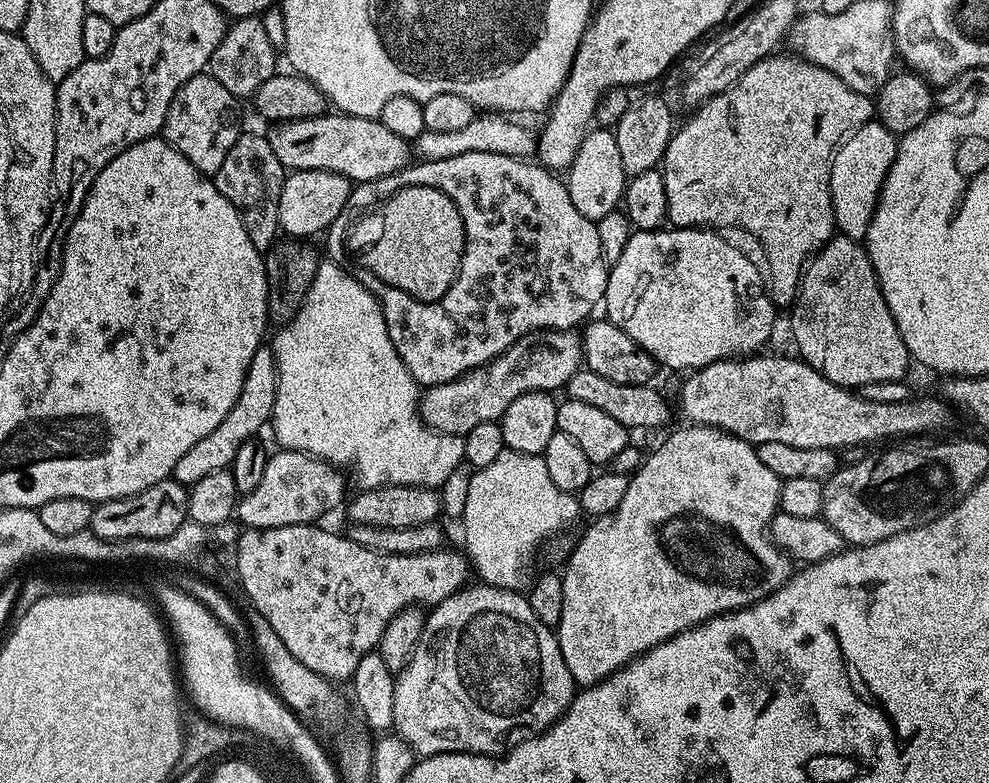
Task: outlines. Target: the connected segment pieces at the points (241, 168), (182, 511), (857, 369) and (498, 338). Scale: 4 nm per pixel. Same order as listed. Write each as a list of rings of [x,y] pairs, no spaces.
[[[245,131],[230,146],[230,154],[222,161],[222,166],[214,174],[218,190],[238,210],[250,242],[262,254],[270,251],[278,239],[280,223],[278,222],[278,198],[282,194],[286,169],[278,162],[278,154],[270,146],[267,135],[255,136]]]
[[[171,478],[158,482],[133,496],[99,501],[92,509],[92,531],[100,540],[119,542],[130,538],[166,538],[188,520],[189,489]]]
[[[833,235],[832,239],[808,261],[804,275],[800,277],[800,290],[796,294],[796,303],[791,305],[790,312],[792,312],[792,336],[796,339],[797,350],[800,351],[797,352],[799,359],[803,360],[804,363],[808,364],[814,370],[818,370],[818,374],[830,378],[830,382],[834,382],[843,388],[863,390],[867,384],[873,384],[874,382],[894,382],[895,380],[904,380],[907,377],[910,357],[906,350],[906,342],[902,342],[902,334],[890,314],[890,306],[886,306],[886,298],[882,294],[880,283],[876,277],[876,271],[868,257],[868,249],[861,241],[851,240],[849,236]]]
[[[493,152],[454,154],[454,158],[412,162],[401,172],[356,184],[342,214],[338,214],[338,218],[334,218],[328,227],[327,259],[344,266],[350,260],[349,228],[361,210],[384,201],[404,187],[434,187],[453,200],[464,223],[464,253],[456,280],[444,296],[440,300],[424,303],[392,285],[381,282],[371,285],[382,316],[386,318],[390,342],[394,342],[394,350],[398,350],[398,358],[402,358],[417,385],[425,389],[457,380],[467,372],[489,364],[507,348],[514,346],[514,342],[529,336],[531,332],[579,329],[593,315],[591,312],[601,307],[608,285],[609,265],[602,258],[597,221],[583,216],[574,202],[570,202],[567,183],[561,177],[559,180],[555,171],[532,162],[528,158]]]

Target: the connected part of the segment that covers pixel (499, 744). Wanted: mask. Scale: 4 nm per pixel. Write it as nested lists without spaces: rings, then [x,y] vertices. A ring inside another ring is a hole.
[[[483,582],[477,585],[477,588],[472,588],[473,586],[461,588],[460,591],[443,600],[441,604],[435,605],[427,613],[418,646],[410,662],[396,676],[392,728],[395,735],[400,736],[410,745],[417,757],[423,758],[443,752],[472,752],[476,756],[502,756],[505,752],[512,751],[522,741],[538,736],[541,732],[547,732],[572,704],[574,685],[570,670],[566,670],[566,662],[562,658],[560,642],[556,639],[555,631],[539,620],[538,615],[531,608],[527,595],[510,589],[493,588]]]

